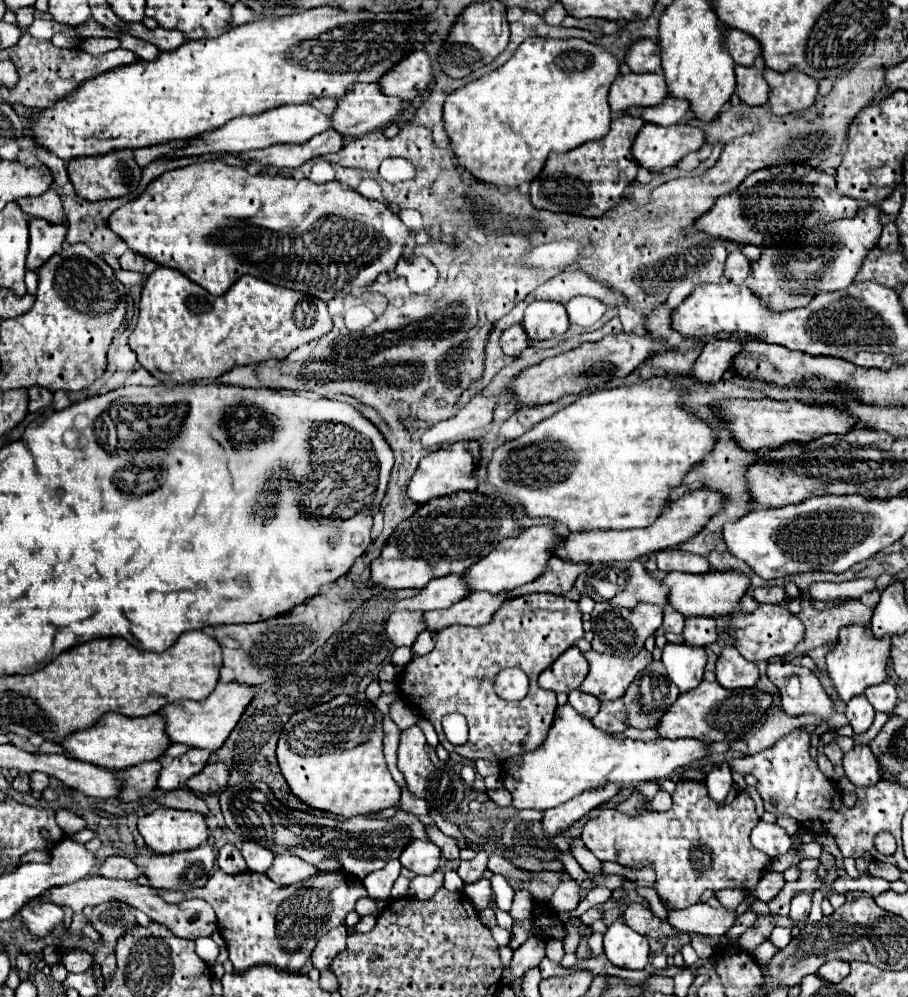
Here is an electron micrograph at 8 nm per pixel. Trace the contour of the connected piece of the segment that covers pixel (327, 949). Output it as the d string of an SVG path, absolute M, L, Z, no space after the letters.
M346 926L334 928L334 930L330 930L328 934L324 934L324 936L316 942L316 948L314 948L314 952L312 952L312 964L314 964L318 970L328 968L330 962L332 962L332 958L336 958L336 956L346 948L346 936L348 936Z

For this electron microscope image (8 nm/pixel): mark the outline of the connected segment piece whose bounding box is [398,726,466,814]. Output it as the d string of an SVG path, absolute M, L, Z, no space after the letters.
M412 726L400 734L400 746L398 746L398 768L404 774L408 788L412 794L424 798L430 806L430 810L438 810L440 814L450 814L460 808L460 802L466 794L466 784L460 778L460 774L454 772L452 766L442 762L434 748L426 742L422 730L418 726Z

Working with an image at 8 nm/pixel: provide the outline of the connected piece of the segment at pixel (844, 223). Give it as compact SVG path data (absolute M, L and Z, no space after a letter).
M866 206L856 212L854 218L818 222L812 230L796 232L788 238L786 246L764 248L762 256L752 262L752 272L746 286L762 300L766 308L774 312L786 312L808 306L808 302L820 292L834 292L848 288L854 282L866 254L878 244L882 224L878 220L880 210Z

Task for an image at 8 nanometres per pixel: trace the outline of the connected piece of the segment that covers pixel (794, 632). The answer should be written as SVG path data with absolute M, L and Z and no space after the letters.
M762 604L758 610L750 612L750 614L734 612L732 620L724 628L724 632L734 642L738 652L750 662L782 658L782 656L790 654L794 650L794 646L804 638L804 626L798 620L798 616L790 614L784 606L778 606L778 604Z

